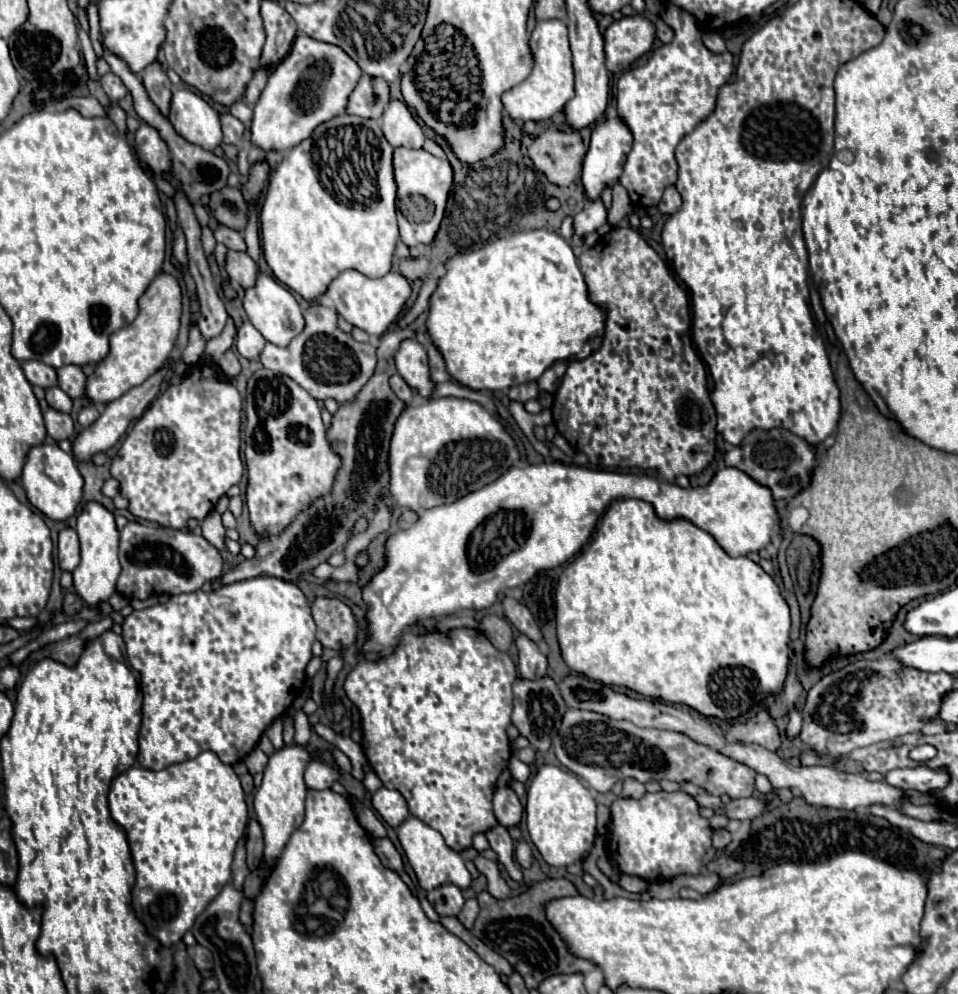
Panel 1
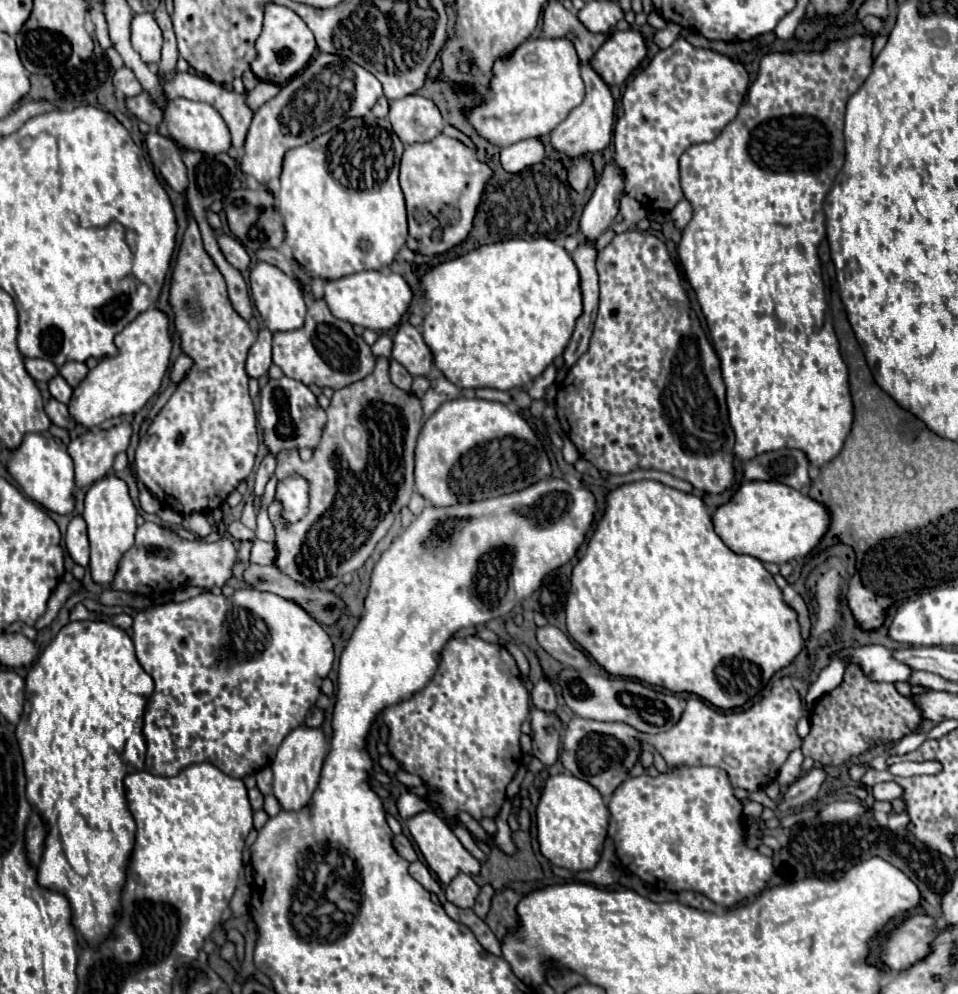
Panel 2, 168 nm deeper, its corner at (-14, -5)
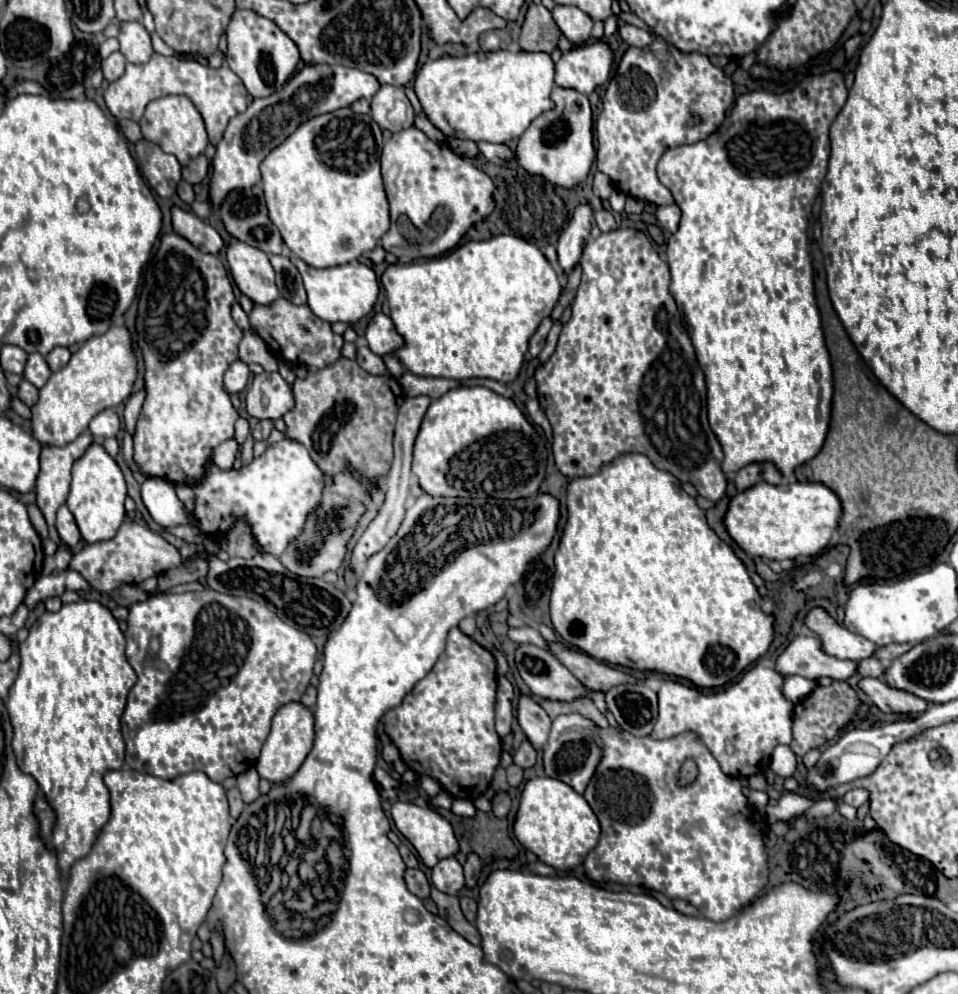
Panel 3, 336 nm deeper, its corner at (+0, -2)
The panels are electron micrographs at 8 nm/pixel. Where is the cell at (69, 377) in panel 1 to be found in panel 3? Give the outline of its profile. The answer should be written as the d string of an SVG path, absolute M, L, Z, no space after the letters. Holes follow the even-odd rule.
M58 346L50 354L46 354L46 362L48 362L48 366L50 366L52 372L64 368L68 364L68 360L70 360L70 350L64 348L64 346Z

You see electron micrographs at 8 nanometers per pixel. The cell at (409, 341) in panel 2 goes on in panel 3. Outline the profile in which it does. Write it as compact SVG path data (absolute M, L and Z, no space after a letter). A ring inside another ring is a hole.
M382 312L374 314L374 318L368 322L364 330L364 338L368 342L368 348L378 356L390 354L402 346L402 336L396 332L390 316Z

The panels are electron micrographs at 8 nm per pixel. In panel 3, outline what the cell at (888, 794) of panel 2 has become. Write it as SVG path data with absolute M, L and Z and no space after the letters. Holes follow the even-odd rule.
M862 788L850 790L850 792L844 796L844 802L850 804L850 806L854 806L854 808L858 808L858 806L862 806L864 802L868 802L868 792L862 790Z

